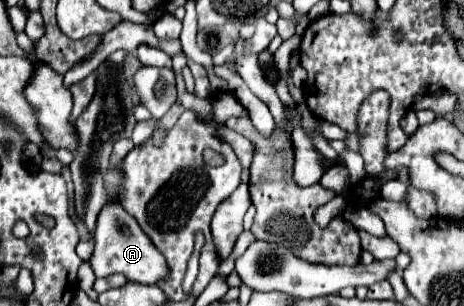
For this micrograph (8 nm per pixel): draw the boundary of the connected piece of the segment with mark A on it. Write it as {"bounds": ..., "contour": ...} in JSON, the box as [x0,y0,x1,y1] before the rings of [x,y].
{"bounds":[89,201,167,285],"contour":[[[115,201],[103,205],[93,239],[95,239],[95,251],[89,261],[97,277],[109,277],[113,273],[121,273],[129,281],[155,285],[167,273],[165,257],[155,249],[151,239],[141,231],[137,221]]]}

